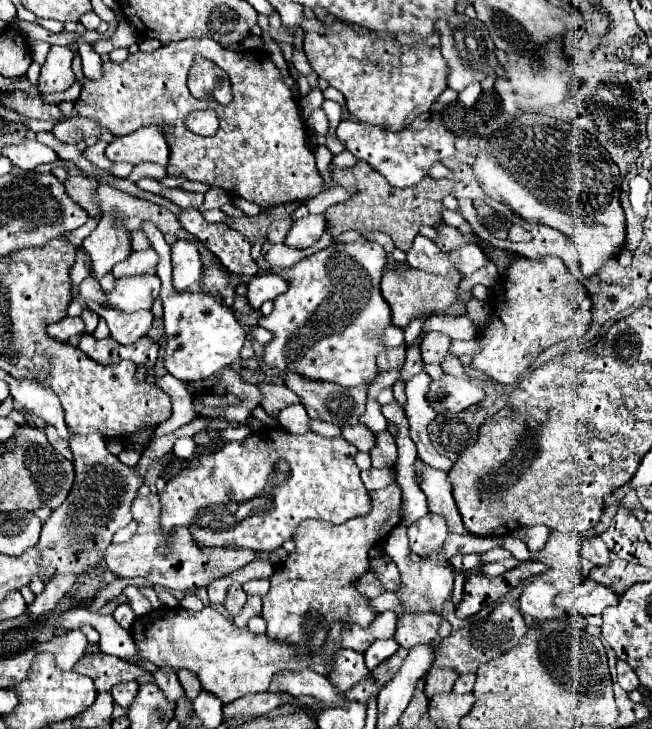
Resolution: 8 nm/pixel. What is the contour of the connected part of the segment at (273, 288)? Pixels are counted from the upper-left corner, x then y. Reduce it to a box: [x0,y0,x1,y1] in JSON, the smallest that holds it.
[248,272,288,308]

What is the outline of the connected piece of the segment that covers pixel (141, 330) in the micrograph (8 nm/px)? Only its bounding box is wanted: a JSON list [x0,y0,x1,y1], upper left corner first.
[86,300,154,344]

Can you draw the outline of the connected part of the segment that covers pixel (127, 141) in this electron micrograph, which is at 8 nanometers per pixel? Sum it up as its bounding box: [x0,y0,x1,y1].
[106,126,168,166]

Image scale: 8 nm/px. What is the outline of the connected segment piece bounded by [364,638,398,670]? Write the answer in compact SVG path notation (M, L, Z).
M376 640L370 644L370 648L364 652L364 658L366 658L366 666L370 670L374 670L380 662L384 662L386 658L390 658L394 652L398 650L398 644L396 640Z

